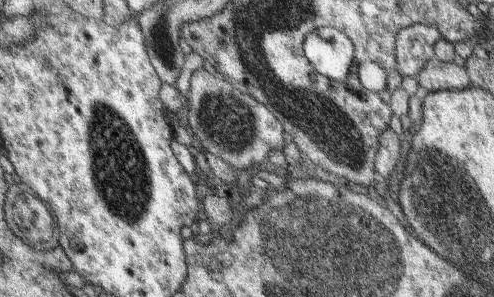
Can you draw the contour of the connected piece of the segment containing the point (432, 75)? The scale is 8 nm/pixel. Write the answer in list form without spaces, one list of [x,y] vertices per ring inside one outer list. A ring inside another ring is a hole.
[[[433,58],[423,67],[415,77],[418,85],[428,93],[435,91],[462,91],[473,86],[464,66],[442,63]]]

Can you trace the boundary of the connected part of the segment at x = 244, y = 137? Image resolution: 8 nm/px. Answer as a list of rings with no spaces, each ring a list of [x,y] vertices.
[[[203,68],[190,77],[186,100],[187,124],[203,148],[194,158],[201,175],[210,175],[207,162],[203,158],[204,152],[219,157],[231,168],[245,169],[251,167],[251,164],[261,165],[269,150],[276,148],[281,151],[283,141],[287,138],[281,124],[263,105],[253,100],[251,95],[231,88],[224,77],[212,76]]]

